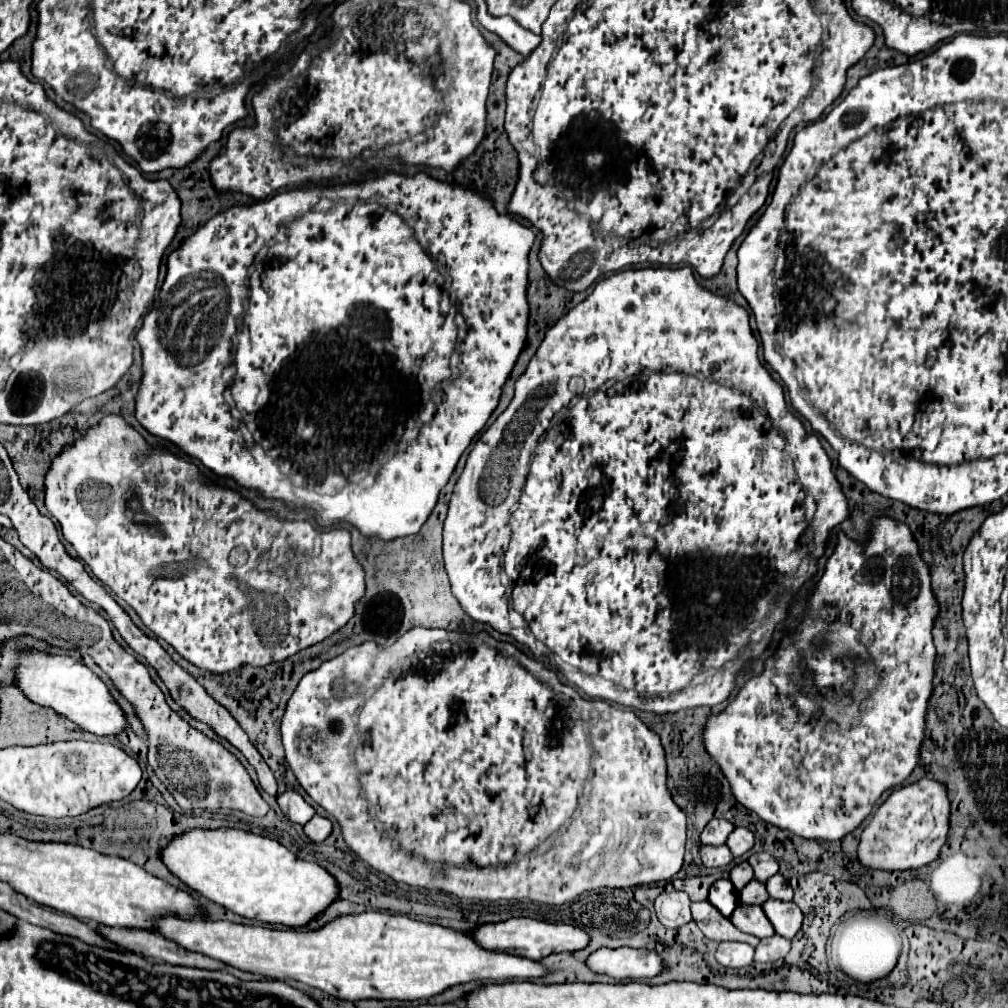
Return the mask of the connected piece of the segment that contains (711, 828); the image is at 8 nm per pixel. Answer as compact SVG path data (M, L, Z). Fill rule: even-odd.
M710 820L702 832L702 844L722 846L726 844L726 838L732 830L734 830L734 824L728 820Z

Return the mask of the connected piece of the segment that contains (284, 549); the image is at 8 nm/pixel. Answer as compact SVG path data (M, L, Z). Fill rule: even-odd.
M114 414L104 416L102 422L90 428L84 438L66 446L62 454L52 460L52 468L46 474L46 508L60 522L64 538L76 548L78 558L82 558L92 568L94 576L100 578L100 582L106 584L110 590L114 590L122 600L126 600L158 638L166 640L180 656L184 656L188 662L202 670L222 674L236 670L244 664L266 666L272 662L280 662L316 642L322 642L324 638L340 630L354 616L354 602L364 596L364 570L352 554L350 534L346 530L318 531L307 520L286 522L276 518L274 514L260 512L238 492L206 484L194 464L172 456L160 446L148 446L146 440L132 426L128 426L120 416ZM234 550L242 552L242 562L232 560Z

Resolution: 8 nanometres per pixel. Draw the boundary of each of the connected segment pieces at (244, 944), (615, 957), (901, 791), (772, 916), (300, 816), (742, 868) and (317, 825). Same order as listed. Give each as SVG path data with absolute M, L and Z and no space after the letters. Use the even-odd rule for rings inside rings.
M364 912L356 916L342 916L314 932L292 930L292 928L272 930L264 926L234 924L226 920L180 920L174 916L166 916L158 920L158 932L168 940L178 942L182 948L190 952L202 952L238 970L258 972L262 976L274 976L278 980L292 978L302 984L320 988L322 992L340 1000L362 1000L362 998L420 1000L442 994L456 984L508 982L514 978L528 980L528 978L542 978L548 974L548 968L542 962L534 962L508 952L486 950L470 934L462 930L414 920L402 914L386 914L386 912Z
M602 948L586 962L594 972L608 974L616 980L654 978L666 970L666 962L654 950L646 948Z
M922 778L914 784L902 786L884 800L864 828L858 844L858 858L864 866L882 870L908 870L926 866L938 858L940 848L946 842L948 816L950 802L946 798L946 788L940 782Z
M768 900L762 910L766 912L768 920L772 922L776 934L786 936L788 940L792 940L796 936L796 932L802 926L802 912L794 902L780 902L780 900Z
M288 790L282 796L278 796L278 806L290 822L296 822L296 824L302 824L302 826L316 814L314 808L294 790Z
M748 862L734 866L730 872L730 882L734 884L736 890L742 890L746 886L746 882L750 882L752 878L754 878L754 872L752 872L752 866Z
M314 816L306 826L304 826L304 832L310 840L314 842L324 842L330 834L332 834L332 822L328 818L322 818L322 816Z

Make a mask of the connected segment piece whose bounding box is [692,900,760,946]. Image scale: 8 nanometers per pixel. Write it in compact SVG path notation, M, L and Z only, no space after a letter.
M692 902L692 920L698 924L702 934L710 940L738 940L756 946L760 940L756 936L740 932L728 918L724 918L710 902Z

